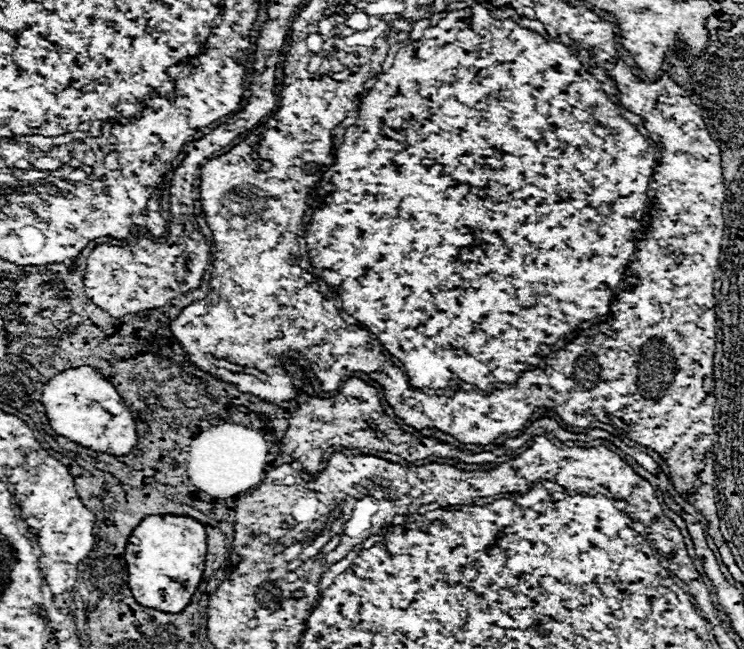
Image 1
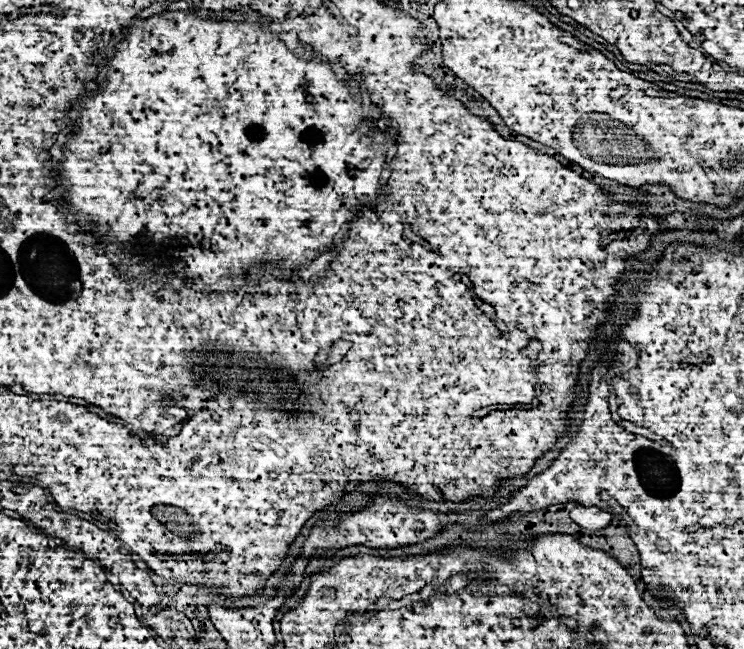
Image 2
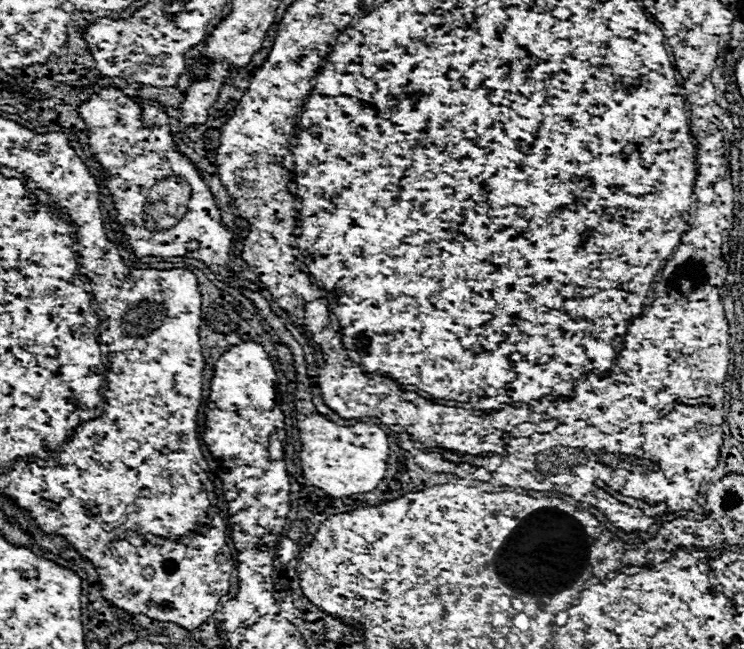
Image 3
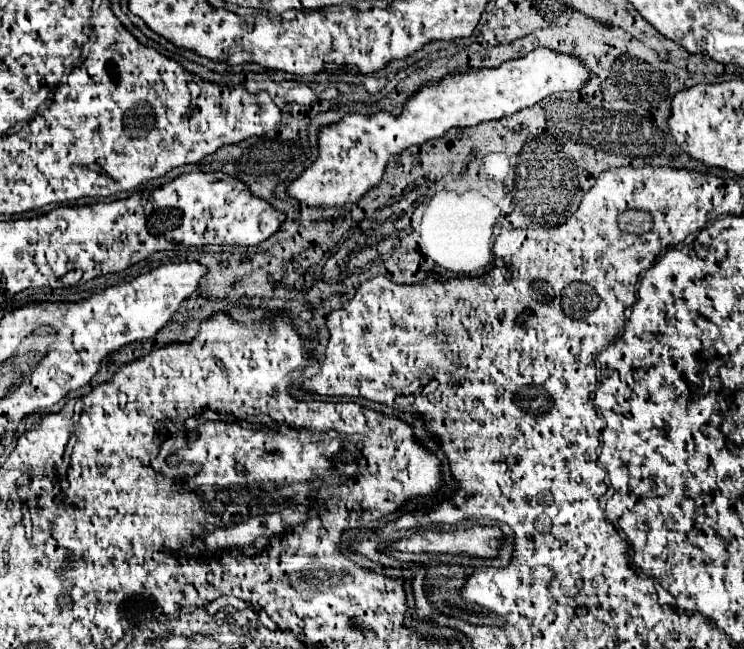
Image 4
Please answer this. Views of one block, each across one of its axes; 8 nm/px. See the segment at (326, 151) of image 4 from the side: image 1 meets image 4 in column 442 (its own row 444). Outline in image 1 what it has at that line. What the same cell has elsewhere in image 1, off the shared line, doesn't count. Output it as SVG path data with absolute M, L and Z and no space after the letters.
M90 366L70 368L50 378L44 384L42 404L54 432L70 442L112 456L124 456L136 446L138 436L130 410L124 406L116 388Z

